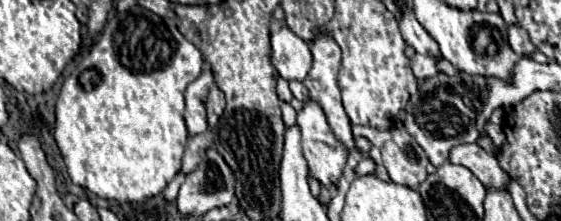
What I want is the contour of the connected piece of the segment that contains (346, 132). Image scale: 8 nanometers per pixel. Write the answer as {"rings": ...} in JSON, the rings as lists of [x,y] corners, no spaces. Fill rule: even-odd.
{"rings":[[[317,35],[317,39],[313,39],[313,43],[311,43],[311,53],[313,53],[313,67],[307,73],[307,79],[303,79],[303,85],[307,87],[309,97],[315,99],[323,107],[327,123],[329,123],[331,131],[335,133],[335,137],[339,139],[339,143],[345,149],[351,151],[351,149],[357,147],[357,143],[355,143],[355,137],[351,133],[351,123],[347,119],[347,113],[345,113],[345,109],[341,105],[341,91],[337,87],[337,71],[339,71],[339,65],[341,65],[339,45],[329,35]]]}

